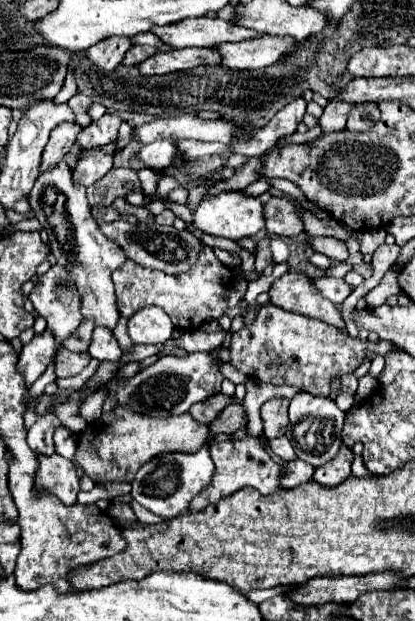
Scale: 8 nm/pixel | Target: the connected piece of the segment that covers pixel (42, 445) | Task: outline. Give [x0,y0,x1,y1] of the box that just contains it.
[27,415,61,455]

